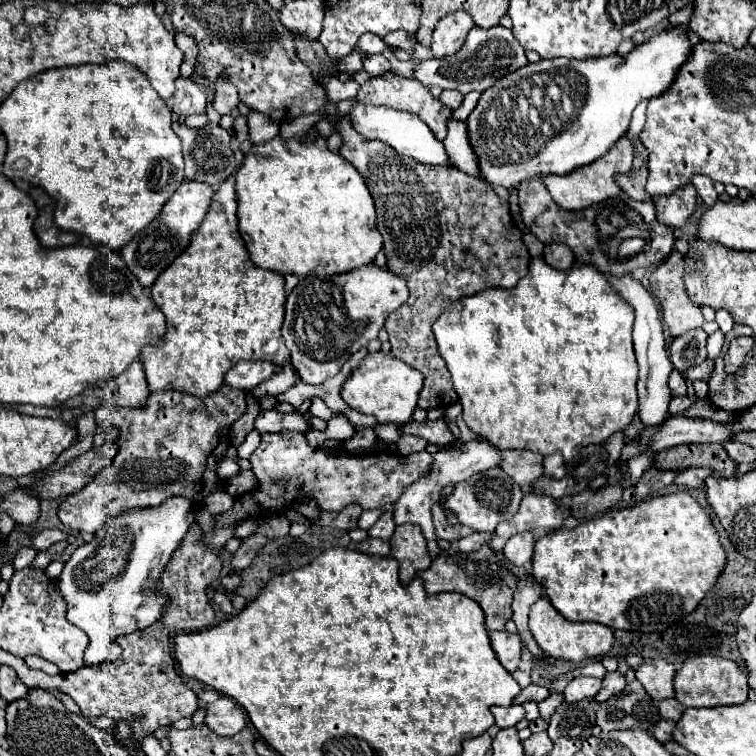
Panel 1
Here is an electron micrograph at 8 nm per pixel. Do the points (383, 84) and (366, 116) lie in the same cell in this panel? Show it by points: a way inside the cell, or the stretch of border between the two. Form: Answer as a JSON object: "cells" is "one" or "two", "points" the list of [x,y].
{"cells":"two","points":[[357,102],[374,107],[389,107],[390,109],[413,113],[428,125],[429,130],[440,141],[443,141]]}

